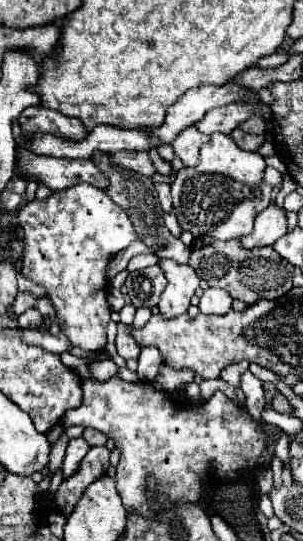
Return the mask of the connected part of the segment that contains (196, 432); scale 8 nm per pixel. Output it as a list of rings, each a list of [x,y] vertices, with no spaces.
[[[113,376],[107,382],[83,380],[83,402],[81,402],[81,406],[67,410],[61,424],[65,428],[69,428],[69,426],[95,428],[115,440],[115,446],[121,450],[121,460],[117,464],[117,488],[121,492],[125,510],[135,510],[135,512],[141,512],[143,516],[151,516],[151,508],[145,498],[145,486],[147,486],[145,478],[149,474],[153,474],[157,478],[159,492],[165,494],[161,498],[161,502],[165,502],[165,500],[185,502],[187,498],[191,502],[197,502],[199,490],[201,490],[201,474],[205,474],[205,470],[209,470],[211,466],[217,466],[219,476],[235,478],[237,470],[247,470],[247,468],[259,466],[265,446],[279,438],[279,434],[267,436],[263,432],[263,428],[259,426],[259,422],[249,416],[247,408],[233,404],[221,390],[217,390],[207,402],[203,402],[199,406],[179,407],[167,396],[165,396],[165,404],[163,404],[163,394],[155,392],[149,382],[129,384],[129,382],[121,380],[119,376]]]

